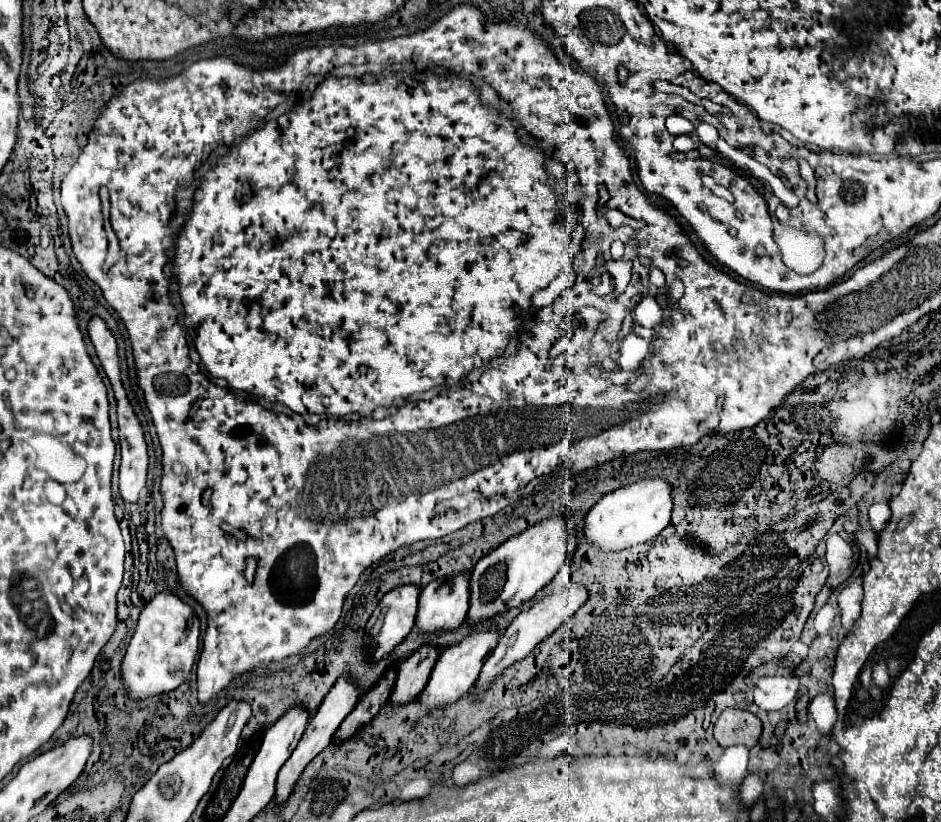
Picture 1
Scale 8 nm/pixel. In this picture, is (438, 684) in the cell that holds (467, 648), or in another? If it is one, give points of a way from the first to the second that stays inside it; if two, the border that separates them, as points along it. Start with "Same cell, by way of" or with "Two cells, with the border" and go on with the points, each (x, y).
Same cell, by way of (455, 656)

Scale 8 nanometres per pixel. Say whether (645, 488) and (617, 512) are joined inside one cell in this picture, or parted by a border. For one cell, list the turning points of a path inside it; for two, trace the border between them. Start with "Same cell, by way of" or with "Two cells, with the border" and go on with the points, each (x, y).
Same cell, by way of (629, 499)

